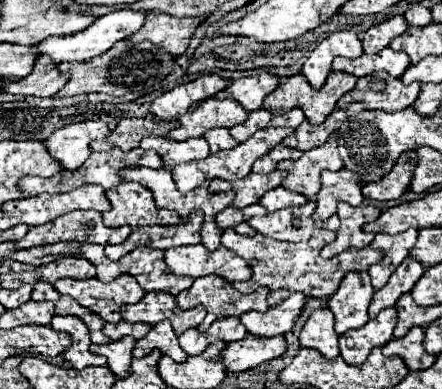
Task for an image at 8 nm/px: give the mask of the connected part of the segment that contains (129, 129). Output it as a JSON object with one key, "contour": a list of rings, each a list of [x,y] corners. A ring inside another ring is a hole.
{"contour":[[[124,118],[118,122],[116,130],[102,138],[102,140],[94,140],[90,146],[92,150],[110,150],[110,148],[120,148],[124,152],[136,148],[140,144],[142,138],[146,136],[168,136],[170,130],[178,128],[180,122],[172,120],[156,120],[156,118]]]}

